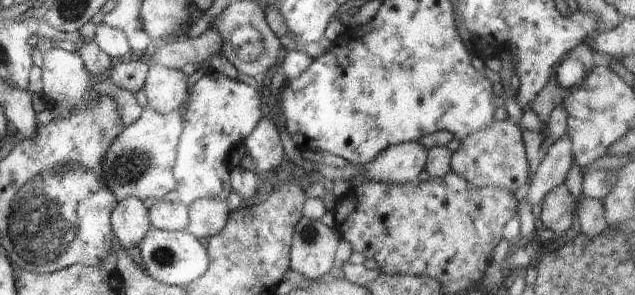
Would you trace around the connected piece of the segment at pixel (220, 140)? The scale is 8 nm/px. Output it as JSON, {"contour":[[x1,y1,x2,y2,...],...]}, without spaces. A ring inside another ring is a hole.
{"contour":[[215,71,207,72,193,85,184,107,185,129,173,163,177,204,188,206,199,197,228,198,232,192,230,158,261,121,261,107,263,99,255,88]]}

